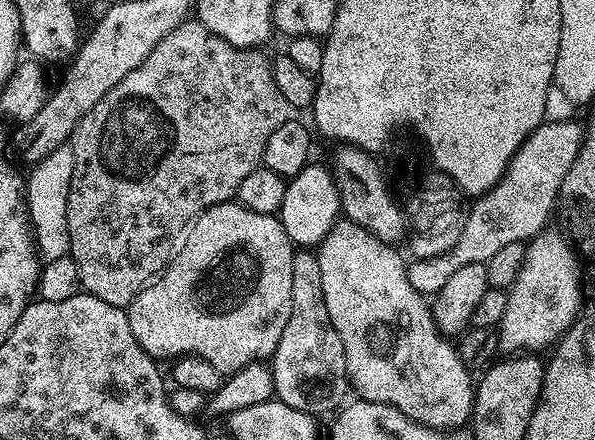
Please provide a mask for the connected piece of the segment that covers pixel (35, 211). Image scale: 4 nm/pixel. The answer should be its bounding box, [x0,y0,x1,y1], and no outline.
[25,146,72,260]

